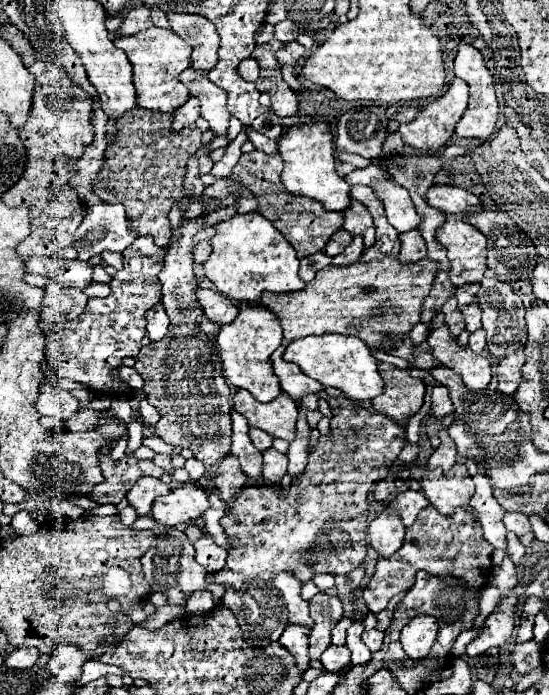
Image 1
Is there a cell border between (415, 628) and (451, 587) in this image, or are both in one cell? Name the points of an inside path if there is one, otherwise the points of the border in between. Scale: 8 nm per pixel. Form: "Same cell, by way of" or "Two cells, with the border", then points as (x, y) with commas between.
Two cells, with the border (401, 630), (417, 614), (428, 614), (439, 621), (439, 635), (435, 643)

